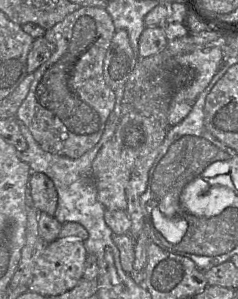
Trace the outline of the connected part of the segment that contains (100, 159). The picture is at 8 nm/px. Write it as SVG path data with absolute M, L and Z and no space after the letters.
M110 139L102 146L92 162L92 173L98 201L106 209L126 211L126 186L130 171L119 142Z

